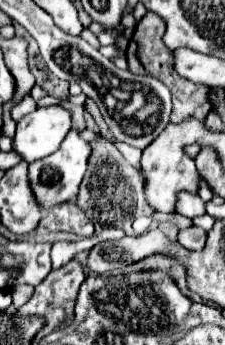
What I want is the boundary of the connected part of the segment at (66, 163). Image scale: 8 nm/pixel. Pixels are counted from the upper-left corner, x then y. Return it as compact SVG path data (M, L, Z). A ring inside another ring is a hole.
M71 130L69 136L61 142L61 148L41 160L31 162L29 166L29 178L31 178L31 188L39 200L39 204L47 210L53 204L61 204L65 200L73 200L79 192L79 184L85 176L87 164L89 164L89 154L91 154L91 146L87 140L81 138L79 130Z

